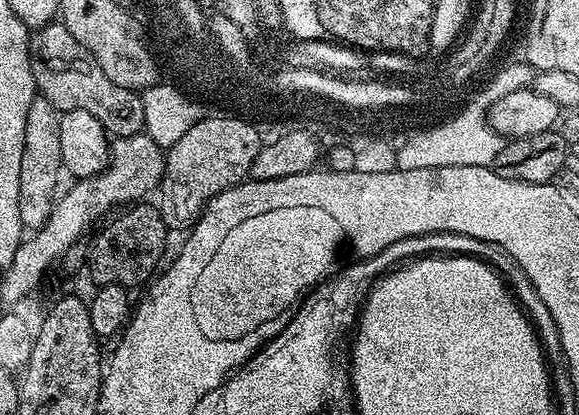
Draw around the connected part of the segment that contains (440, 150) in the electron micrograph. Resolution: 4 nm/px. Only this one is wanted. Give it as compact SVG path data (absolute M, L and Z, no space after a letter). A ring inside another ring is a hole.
M481 114L477 124L472 122L462 122L460 124L447 124L437 131L424 132L419 134L414 131L405 140L405 145L400 145L397 148L397 168L403 170L427 170L428 168L438 168L439 166L483 166L490 167L496 160L496 155L499 154L503 145L503 137L489 125L488 115Z

